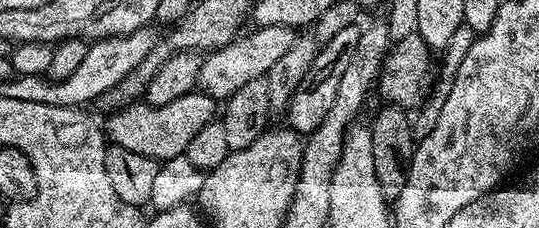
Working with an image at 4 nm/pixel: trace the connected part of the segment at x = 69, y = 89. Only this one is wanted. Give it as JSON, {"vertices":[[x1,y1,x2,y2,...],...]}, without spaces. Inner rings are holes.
{"vertices":[[152,25,139,28,127,36,115,36,114,38,99,38,90,45,87,57,79,63,79,68,67,76,67,80,54,82,45,76,32,79,33,94,28,95,31,104,51,104,52,106,82,107,83,102,89,102,92,98,100,99,105,91,117,86,126,78,132,70,151,52,151,48,159,41,159,34,153,31]]}

